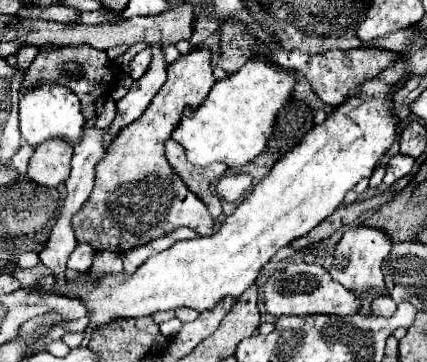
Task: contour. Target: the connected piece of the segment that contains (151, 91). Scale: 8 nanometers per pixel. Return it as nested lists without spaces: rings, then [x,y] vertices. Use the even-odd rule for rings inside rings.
[[[153,46],[153,60],[151,60],[147,72],[139,80],[135,80],[133,86],[129,88],[127,96],[117,102],[117,118],[109,126],[109,132],[113,132],[113,134],[119,132],[123,126],[131,124],[145,112],[145,108],[149,106],[149,102],[153,100],[157,90],[161,90],[161,86],[167,80],[167,66],[169,64],[165,60],[163,46]]]

